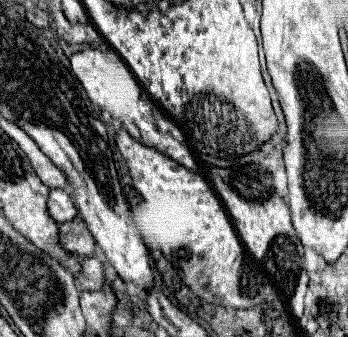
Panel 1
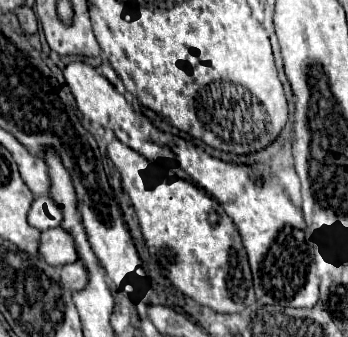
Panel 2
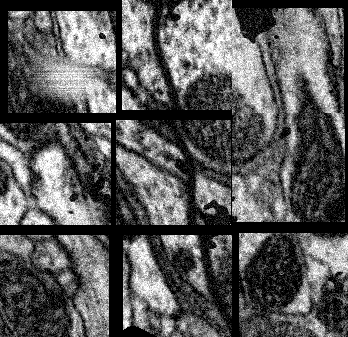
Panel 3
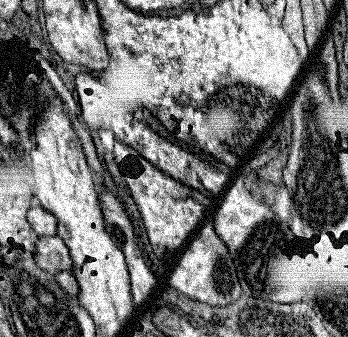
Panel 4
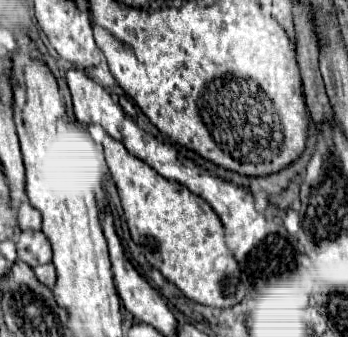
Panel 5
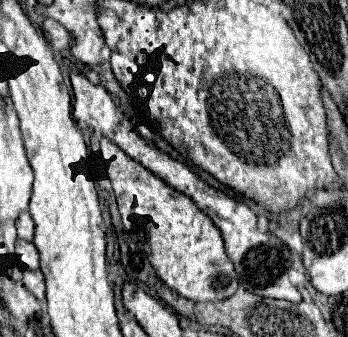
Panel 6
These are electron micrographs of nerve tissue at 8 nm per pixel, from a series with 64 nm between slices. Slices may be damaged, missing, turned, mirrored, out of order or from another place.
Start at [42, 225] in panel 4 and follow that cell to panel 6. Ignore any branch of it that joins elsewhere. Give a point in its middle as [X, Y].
[25, 226]

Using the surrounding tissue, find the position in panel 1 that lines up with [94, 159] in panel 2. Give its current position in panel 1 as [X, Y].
[101, 151]

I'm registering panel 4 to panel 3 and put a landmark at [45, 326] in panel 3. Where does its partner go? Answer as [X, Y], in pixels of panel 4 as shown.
[57, 329]

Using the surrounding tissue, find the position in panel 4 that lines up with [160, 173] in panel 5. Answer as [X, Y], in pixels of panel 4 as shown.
[172, 180]

